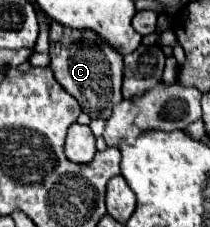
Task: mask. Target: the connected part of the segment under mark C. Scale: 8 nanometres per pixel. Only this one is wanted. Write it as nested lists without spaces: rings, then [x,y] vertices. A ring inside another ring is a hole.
[[[50,27],[50,57],[52,71],[58,83],[80,103],[80,109],[90,115],[90,119],[108,119],[112,107],[122,101],[122,55],[110,51],[106,43],[98,43],[90,31],[70,31],[68,27]]]

